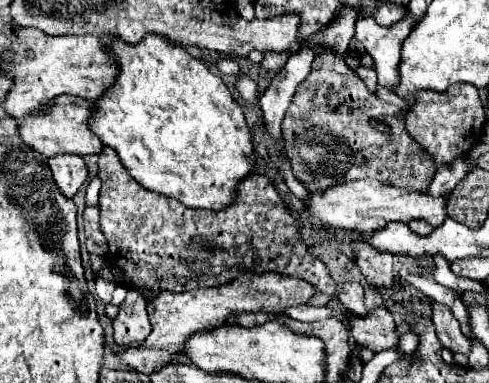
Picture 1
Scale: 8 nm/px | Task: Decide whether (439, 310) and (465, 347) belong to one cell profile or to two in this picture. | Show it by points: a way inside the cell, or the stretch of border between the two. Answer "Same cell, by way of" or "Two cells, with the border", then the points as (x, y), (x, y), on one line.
Same cell, by way of (447, 326)

